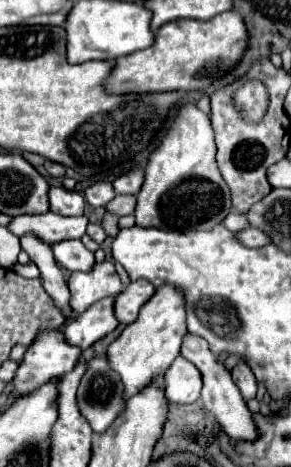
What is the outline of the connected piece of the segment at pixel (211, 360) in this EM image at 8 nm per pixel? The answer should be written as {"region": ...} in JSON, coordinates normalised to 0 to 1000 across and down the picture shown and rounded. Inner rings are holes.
{"region":[[[636,715],[629,724],[629,741],[622,741],[622,758],[663,775],[677,784],[677,792],[698,805],[698,835],[691,835],[691,861],[704,869],[704,878],[753,904],[759,921],[794,938],[794,946],[814,942],[876,942],[883,934],[883,916],[876,904],[863,899],[863,882],[835,857],[835,848],[821,844],[821,831],[808,827],[794,797],[773,788],[773,779],[753,771],[753,762],[739,754],[718,749],[711,732],[698,732],[698,724],[663,719],[663,715]]]}

